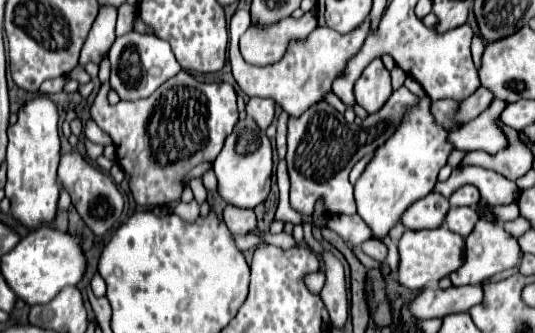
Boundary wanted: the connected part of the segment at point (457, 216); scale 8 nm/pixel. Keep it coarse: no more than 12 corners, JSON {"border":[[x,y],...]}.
{"border":[[451,208],[445,226],[469,236],[479,214],[473,208]]}

